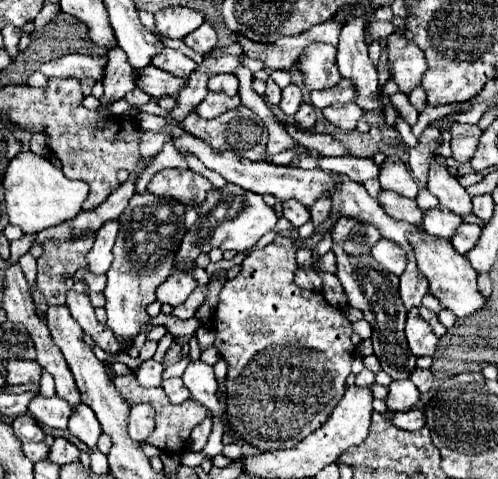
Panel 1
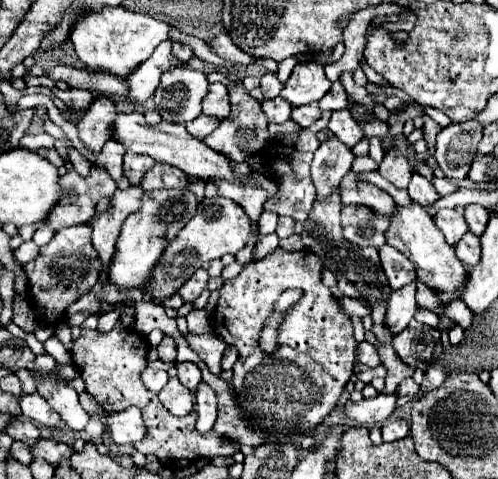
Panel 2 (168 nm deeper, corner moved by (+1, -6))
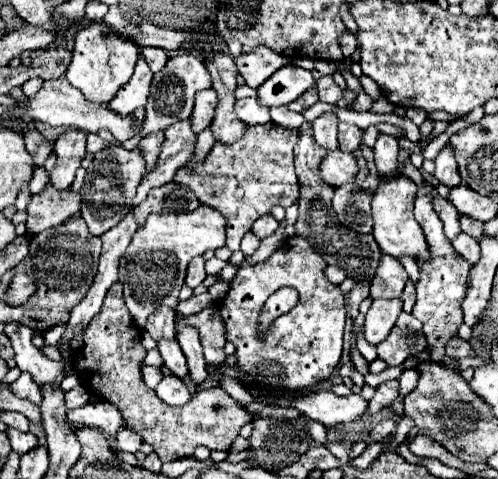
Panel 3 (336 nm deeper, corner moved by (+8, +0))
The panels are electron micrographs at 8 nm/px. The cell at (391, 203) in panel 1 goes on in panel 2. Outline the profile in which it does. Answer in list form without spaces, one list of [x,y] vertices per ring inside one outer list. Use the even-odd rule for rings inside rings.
[[[349,172],[341,180],[339,194],[341,194],[343,206],[361,204],[361,206],[371,208],[373,214],[379,214],[387,220],[391,220],[391,214],[395,214],[395,210],[397,210],[397,204],[393,202],[389,192],[385,192],[373,184],[367,184],[367,182],[359,182],[353,172]]]

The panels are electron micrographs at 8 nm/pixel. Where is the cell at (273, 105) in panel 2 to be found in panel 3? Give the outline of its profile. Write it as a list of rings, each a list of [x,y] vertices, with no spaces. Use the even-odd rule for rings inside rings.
[[[242,98],[242,100],[236,100],[234,112],[236,112],[236,116],[238,116],[244,124],[248,124],[248,126],[270,122],[270,110],[258,106],[256,98]]]

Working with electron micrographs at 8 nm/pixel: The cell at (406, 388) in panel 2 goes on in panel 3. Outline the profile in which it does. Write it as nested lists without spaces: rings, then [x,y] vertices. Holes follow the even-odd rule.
[[[388,380],[376,388],[374,398],[368,402],[368,414],[376,414],[386,408],[394,398],[398,398],[398,380]]]

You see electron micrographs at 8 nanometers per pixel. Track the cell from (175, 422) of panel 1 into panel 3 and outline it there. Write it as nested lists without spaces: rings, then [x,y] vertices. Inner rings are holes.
[[[116,282],[112,284],[112,288],[107,292],[101,310],[86,326],[84,330],[84,346],[74,354],[74,370],[78,372],[78,376],[84,380],[84,386],[92,392],[98,394],[102,398],[106,398],[110,404],[114,404],[116,408],[120,408],[124,420],[128,422],[128,426],[138,432],[144,442],[154,446],[154,452],[158,454],[158,458],[162,462],[170,462],[170,460],[178,460],[184,456],[192,456],[196,446],[206,446],[210,450],[228,450],[230,444],[234,442],[234,438],[238,436],[238,430],[252,420],[252,416],[234,400],[230,398],[222,388],[210,388],[210,390],[200,390],[198,394],[194,394],[194,398],[186,404],[186,406],[168,406],[164,404],[156,392],[152,388],[148,388],[142,380],[140,368],[144,364],[146,358],[146,350],[142,346],[142,330],[136,326],[136,322],[132,320],[124,296],[122,296],[122,284]]]

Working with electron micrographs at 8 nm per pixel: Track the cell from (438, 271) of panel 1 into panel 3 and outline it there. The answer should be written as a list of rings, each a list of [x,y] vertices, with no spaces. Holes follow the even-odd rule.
[[[398,174],[382,182],[372,194],[372,218],[374,218],[372,234],[376,236],[376,242],[384,254],[390,254],[394,258],[408,254],[418,260],[428,260],[428,246],[424,240],[424,232],[420,230],[420,224],[412,214],[414,198],[416,198],[416,184],[408,176]]]

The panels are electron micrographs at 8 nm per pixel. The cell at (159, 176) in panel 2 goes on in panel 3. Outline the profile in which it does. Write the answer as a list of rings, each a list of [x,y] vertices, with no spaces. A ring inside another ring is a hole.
[[[154,132],[154,134],[140,140],[140,148],[142,148],[142,154],[146,158],[146,172],[150,172],[154,168],[162,142],[164,142],[164,132]]]

